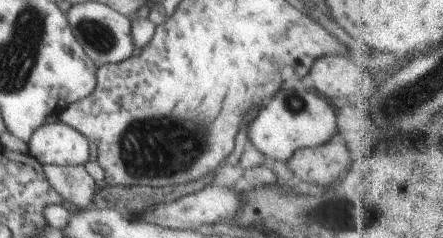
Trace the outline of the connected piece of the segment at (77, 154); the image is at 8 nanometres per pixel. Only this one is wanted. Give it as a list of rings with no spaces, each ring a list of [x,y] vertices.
[[[60,119],[38,126],[28,144],[30,155],[42,165],[76,166],[89,161],[88,139]]]

